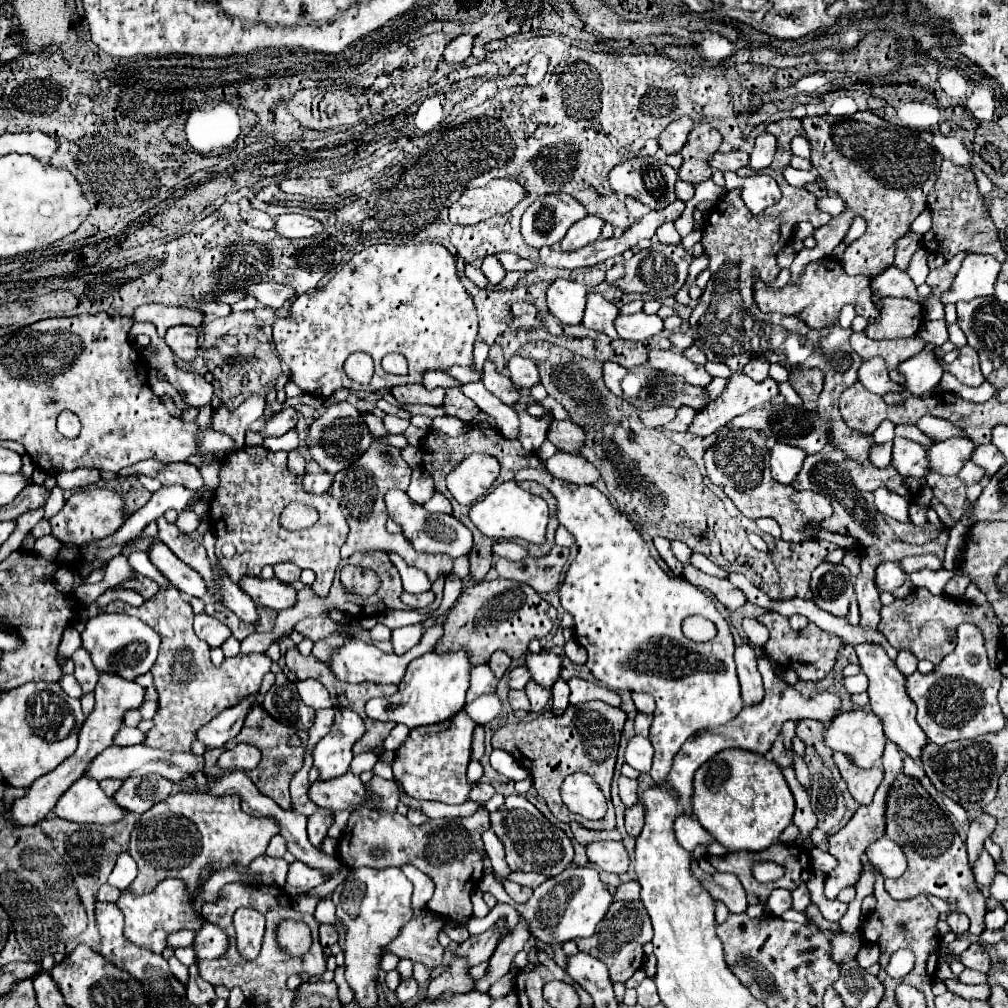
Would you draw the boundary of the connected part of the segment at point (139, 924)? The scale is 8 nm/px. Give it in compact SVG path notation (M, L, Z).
M166 878L162 880L154 892L148 892L144 896L132 896L130 890L122 892L122 898L118 900L118 908L126 916L124 924L124 936L142 948L150 948L150 952L164 952L166 948L166 936L170 932L188 928L188 930L198 930L202 926L202 918L196 916L192 898L186 896L184 882L182 880L172 880Z

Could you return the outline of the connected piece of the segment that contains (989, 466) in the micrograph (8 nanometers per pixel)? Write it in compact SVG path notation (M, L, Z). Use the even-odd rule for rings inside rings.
M986 444L986 446L974 446L972 462L982 466L986 470L986 478L990 478L990 474L994 474L1006 460L998 452L998 448L994 448L994 444Z

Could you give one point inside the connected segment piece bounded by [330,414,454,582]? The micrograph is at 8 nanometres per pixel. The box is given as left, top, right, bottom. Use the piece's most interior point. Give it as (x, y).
(360, 488)

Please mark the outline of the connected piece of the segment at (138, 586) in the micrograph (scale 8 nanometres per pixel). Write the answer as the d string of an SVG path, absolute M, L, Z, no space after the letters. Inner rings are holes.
M136 572L136 576L134 578L128 578L128 580L124 580L124 582L120 582L118 586L114 586L114 588L130 588L130 590L136 590L138 594L142 594L146 600L150 600L156 592L158 592L158 584L152 580L152 578L148 578L148 576L142 576L142 574L138 574Z

